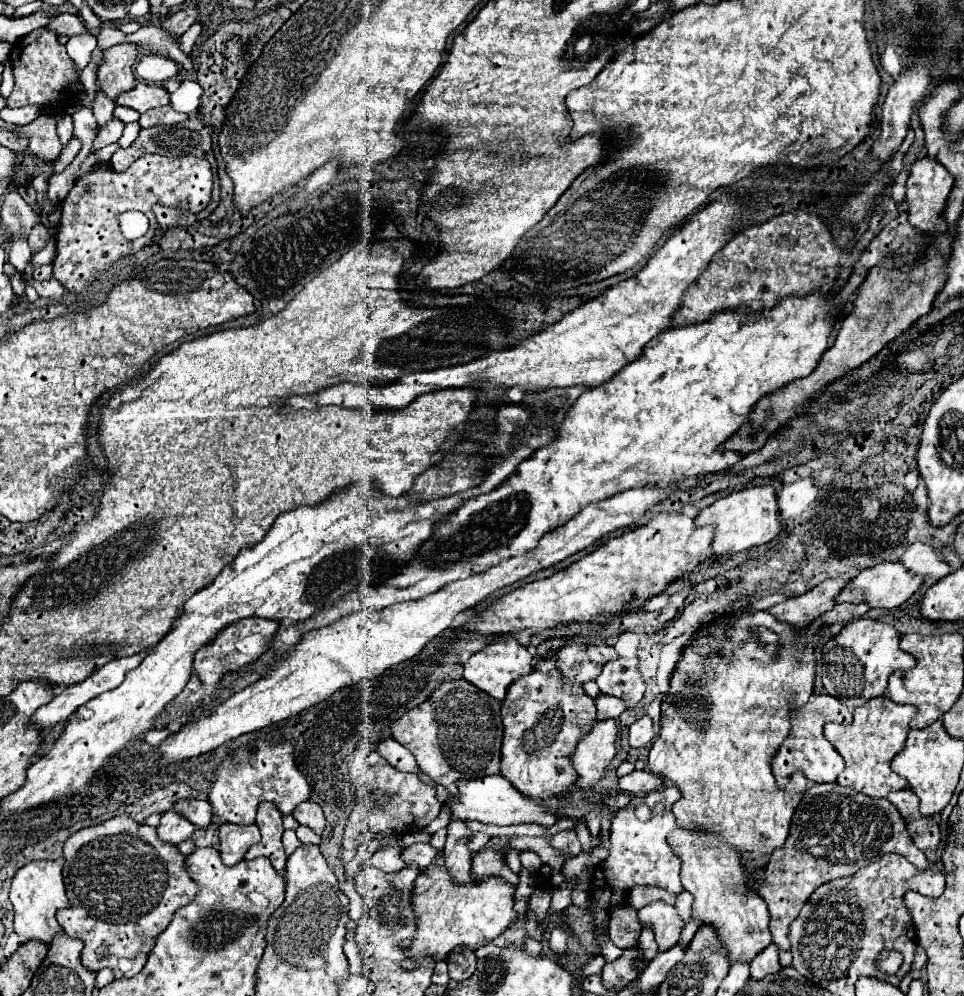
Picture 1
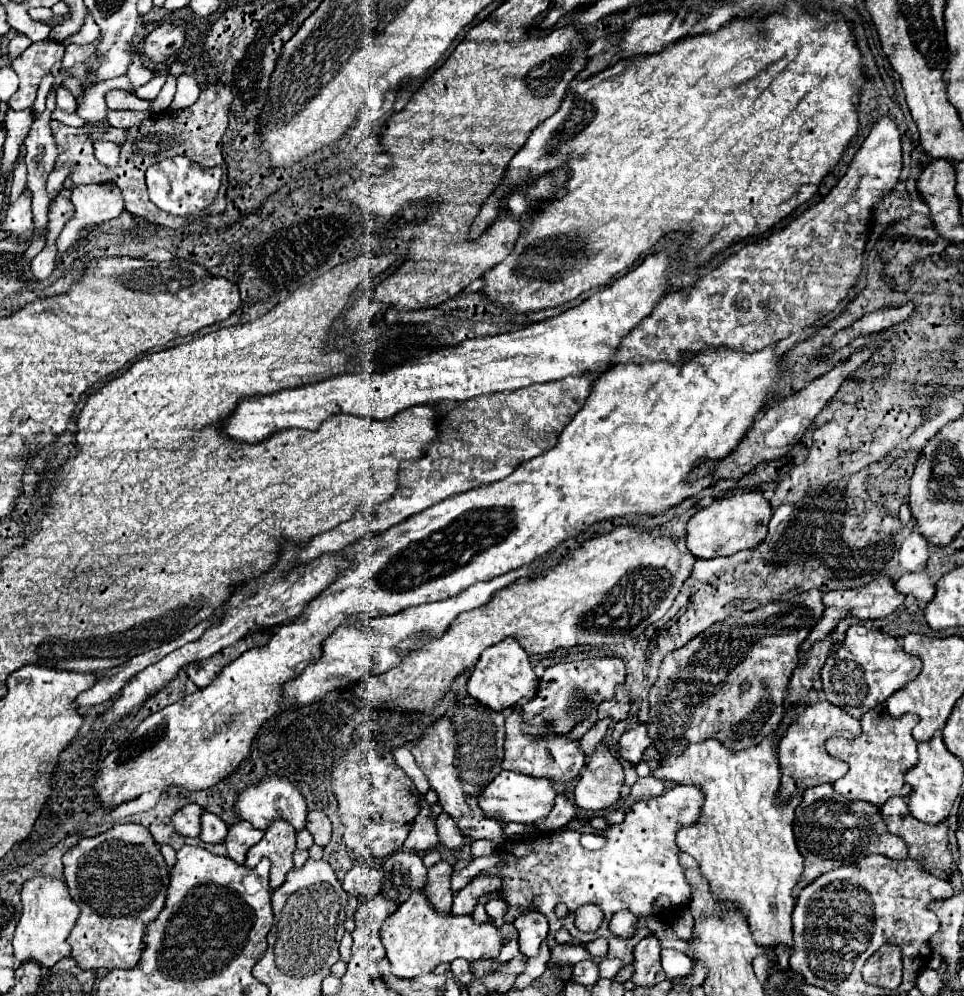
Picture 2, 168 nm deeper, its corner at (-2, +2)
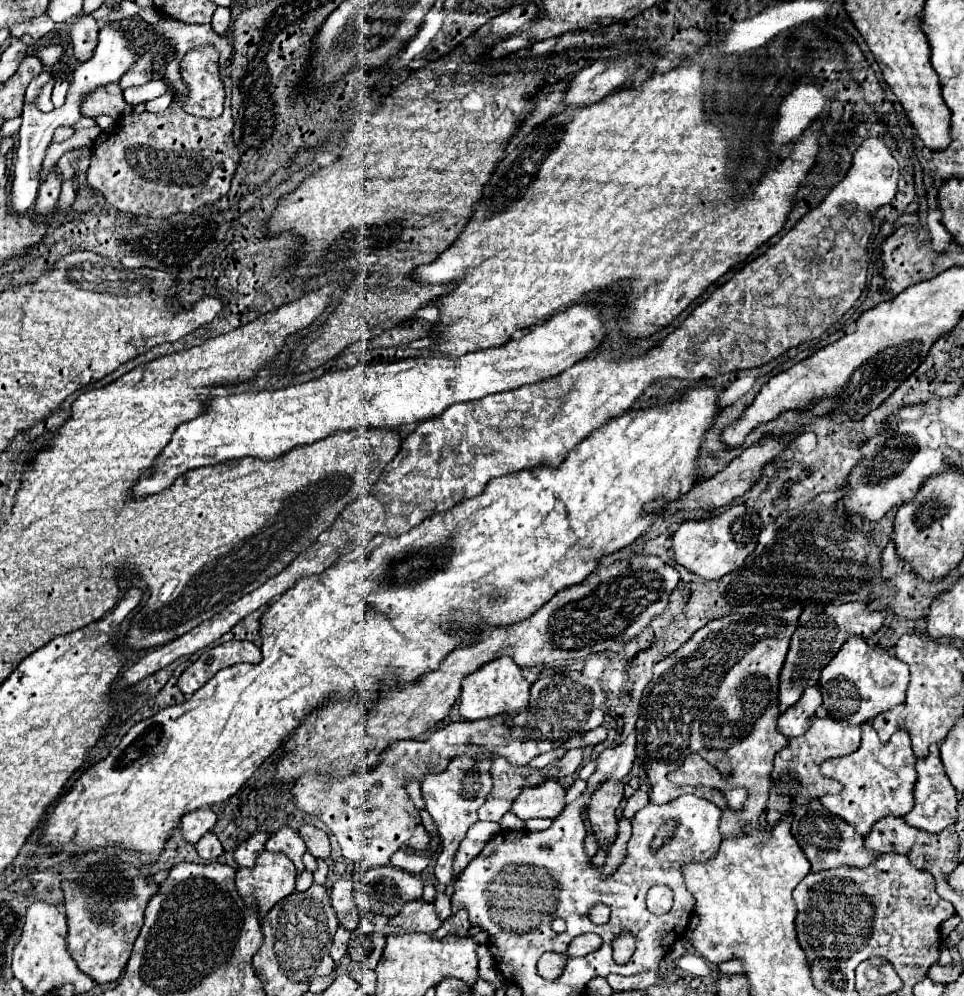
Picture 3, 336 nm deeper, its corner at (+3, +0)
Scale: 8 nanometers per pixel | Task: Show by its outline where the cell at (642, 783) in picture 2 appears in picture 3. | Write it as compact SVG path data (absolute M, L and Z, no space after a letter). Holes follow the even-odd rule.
M638 788L628 800L626 800L626 808L624 808L624 816L632 818L640 808L644 808L648 804L648 790L646 788Z

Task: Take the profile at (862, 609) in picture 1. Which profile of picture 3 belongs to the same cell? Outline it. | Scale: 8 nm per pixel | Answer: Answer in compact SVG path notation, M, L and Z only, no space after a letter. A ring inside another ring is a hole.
M808 686L808 690L804 690L802 698L790 706L784 714L780 714L778 718L778 730L786 736L800 736L808 730L808 720L814 716L816 708L822 704L822 696L820 696L820 688L816 686Z

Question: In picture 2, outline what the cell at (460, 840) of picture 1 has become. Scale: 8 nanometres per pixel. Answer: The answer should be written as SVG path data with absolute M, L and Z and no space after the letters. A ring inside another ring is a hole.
M441 860L439 864L435 864L429 870L427 884L423 888L423 894L427 896L427 900L431 900L429 904L433 908L437 908L439 912L445 912L445 914L451 912L451 904L453 904L453 892L449 890L451 874L453 874L451 864L447 864L445 860Z

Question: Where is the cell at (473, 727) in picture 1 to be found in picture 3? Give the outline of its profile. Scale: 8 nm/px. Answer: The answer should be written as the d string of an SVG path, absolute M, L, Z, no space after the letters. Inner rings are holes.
M486 754L482 760L474 760L468 756L460 756L454 758L452 762L448 762L446 770L442 770L440 774L426 774L420 780L422 786L422 796L426 800L426 810L430 812L438 834L442 838L442 852L438 854L438 862L434 868L436 880L440 884L446 884L445 893L452 897L454 893L452 871L454 870L454 856L458 852L460 842L466 838L468 828L478 820L476 812L478 808L486 802L488 794L492 792L492 774L490 774L490 754Z

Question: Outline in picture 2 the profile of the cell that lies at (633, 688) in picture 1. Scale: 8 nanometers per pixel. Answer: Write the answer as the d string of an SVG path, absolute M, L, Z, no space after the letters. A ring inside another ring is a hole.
M621 686L617 688L617 696L605 704L599 706L599 712L603 714L609 714L613 722L621 722L627 718L627 712L629 712L631 704L629 704L629 694L627 694L627 688Z

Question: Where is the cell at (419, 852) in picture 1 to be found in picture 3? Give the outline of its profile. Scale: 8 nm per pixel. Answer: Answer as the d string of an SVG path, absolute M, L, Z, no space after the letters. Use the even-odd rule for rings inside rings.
M392 864L368 870L362 882L362 890L370 898L372 910L388 918L396 916L408 900L420 898L424 888L418 874L408 874Z

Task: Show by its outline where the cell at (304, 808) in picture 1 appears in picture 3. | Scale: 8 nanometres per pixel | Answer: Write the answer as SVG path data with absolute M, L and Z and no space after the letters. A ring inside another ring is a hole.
M304 824L298 832L300 832L306 848L310 850L310 854L314 858L328 858L328 854L330 854L330 840L328 840L328 834L324 830L320 830L314 824Z

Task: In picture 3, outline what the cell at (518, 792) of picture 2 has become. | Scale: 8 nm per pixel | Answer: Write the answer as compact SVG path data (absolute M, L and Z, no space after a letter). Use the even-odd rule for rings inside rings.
M544 780L538 786L526 786L512 802L510 812L520 820L556 818L564 806L564 788L556 780Z

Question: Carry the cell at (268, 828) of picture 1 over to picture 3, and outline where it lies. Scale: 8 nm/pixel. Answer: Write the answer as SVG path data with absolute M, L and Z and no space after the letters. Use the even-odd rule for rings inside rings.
M264 850L252 868L236 872L236 888L246 904L256 904L260 918L284 896L294 892L296 868L286 854Z

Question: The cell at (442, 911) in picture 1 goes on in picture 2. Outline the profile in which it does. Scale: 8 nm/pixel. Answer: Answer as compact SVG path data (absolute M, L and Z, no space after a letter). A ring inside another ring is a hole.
M421 890L413 892L383 924L381 942L391 962L391 972L397 978L411 980L421 974L429 974L439 964L451 964L455 958L467 962L495 958L501 950L501 932L495 924L477 924L471 916L441 914L427 902Z

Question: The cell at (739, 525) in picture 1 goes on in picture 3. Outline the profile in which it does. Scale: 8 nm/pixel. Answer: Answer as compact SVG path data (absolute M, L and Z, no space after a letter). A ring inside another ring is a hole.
M746 504L730 506L728 510L712 518L686 520L672 536L674 560L706 580L722 578L724 574L740 568L746 556L756 548L760 526L762 526L762 520L758 512Z

